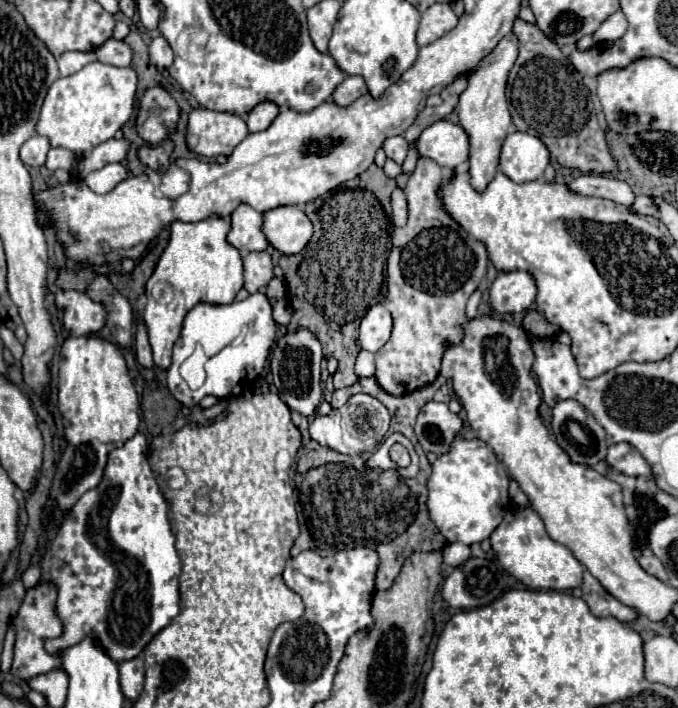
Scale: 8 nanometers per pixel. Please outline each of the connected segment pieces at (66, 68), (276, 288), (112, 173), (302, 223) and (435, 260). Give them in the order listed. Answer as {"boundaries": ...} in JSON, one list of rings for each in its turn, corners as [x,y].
{"boundaries":[[[[70,51],[70,53],[64,53],[60,59],[58,59],[58,67],[60,67],[60,75],[62,77],[68,77],[76,71],[80,71],[84,65],[88,63],[94,63],[96,61],[96,53],[94,51]]],[[[272,279],[272,281],[268,283],[268,299],[270,299],[272,303],[276,303],[276,301],[282,301],[284,297],[286,297],[284,281],[282,281],[282,279]]],[[[110,163],[98,171],[92,171],[84,181],[86,185],[96,191],[96,193],[108,193],[110,189],[114,189],[120,181],[124,181],[128,177],[128,171],[122,163]]],[[[276,207],[264,213],[262,231],[276,251],[282,255],[294,255],[308,245],[312,223],[298,207]]],[[[418,159],[414,173],[404,189],[408,199],[408,223],[396,227],[392,235],[392,251],[388,255],[388,295],[386,309],[392,313],[394,329],[390,341],[376,353],[376,381],[390,395],[408,395],[434,383],[440,373],[440,363],[444,351],[452,343],[460,343],[464,337],[466,323],[466,301],[478,289],[482,277],[486,275],[488,255],[484,243],[472,239],[440,203],[440,183],[444,183],[444,169],[440,169],[432,159]]]]}

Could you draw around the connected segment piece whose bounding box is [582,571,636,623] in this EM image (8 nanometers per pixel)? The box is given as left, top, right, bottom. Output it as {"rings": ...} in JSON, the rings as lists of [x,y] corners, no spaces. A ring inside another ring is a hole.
{"rings":[[[584,571],[584,583],[582,583],[582,599],[588,603],[590,611],[596,617],[616,617],[622,623],[630,623],[636,617],[636,611],[622,605],[618,599],[614,599],[588,571]]]}

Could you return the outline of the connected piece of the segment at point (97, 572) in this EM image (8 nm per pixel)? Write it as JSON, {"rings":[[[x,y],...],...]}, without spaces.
{"rings":[[[136,433],[122,447],[110,451],[100,485],[86,491],[66,513],[58,533],[54,535],[54,547],[50,543],[44,553],[40,581],[56,583],[56,611],[64,621],[62,637],[46,641],[46,651],[50,653],[76,645],[86,635],[94,635],[114,661],[126,661],[140,655],[150,639],[180,613],[178,575],[182,563],[166,515],[168,503],[150,471],[146,453],[148,441],[142,433]]]}

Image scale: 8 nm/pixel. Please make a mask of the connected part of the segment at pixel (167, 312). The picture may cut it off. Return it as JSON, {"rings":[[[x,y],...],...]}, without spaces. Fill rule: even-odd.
{"rings":[[[208,217],[198,223],[182,223],[176,221],[170,227],[170,241],[164,249],[152,277],[146,283],[148,303],[142,313],[142,321],[148,329],[148,339],[154,351],[154,363],[158,369],[166,371],[170,367],[172,345],[180,335],[182,321],[186,313],[198,303],[228,305],[234,301],[234,295],[242,289],[242,257],[240,253],[226,241],[226,233],[230,231],[230,223],[220,217]],[[156,283],[168,283],[174,291],[170,303],[158,303],[152,297],[152,289]]]}

